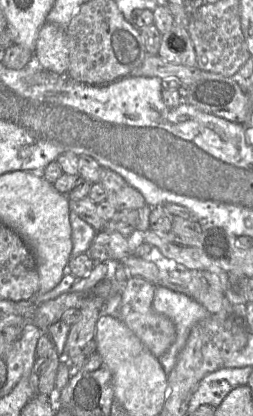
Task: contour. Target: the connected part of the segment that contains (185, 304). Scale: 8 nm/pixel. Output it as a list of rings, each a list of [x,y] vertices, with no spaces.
[[[156,286],[152,303],[154,311],[168,316],[176,327],[176,340],[161,357],[159,363],[167,375],[176,364],[177,356],[184,348],[192,327],[211,314],[201,304],[185,294],[162,286]]]

